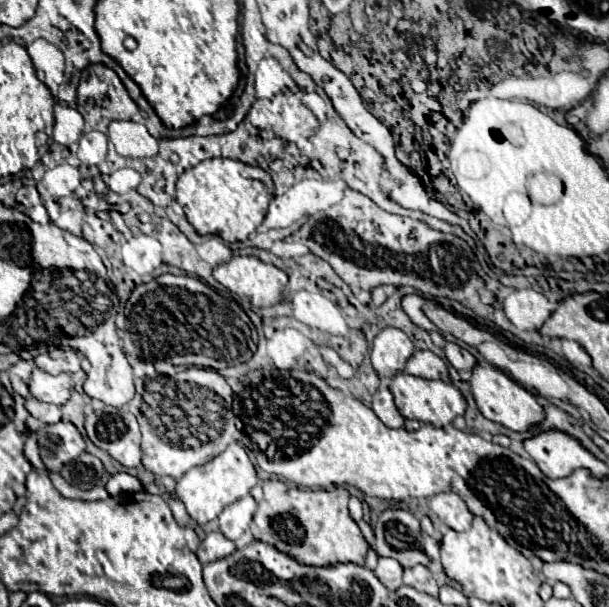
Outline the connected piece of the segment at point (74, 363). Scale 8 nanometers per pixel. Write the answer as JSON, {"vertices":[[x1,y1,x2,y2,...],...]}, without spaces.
{"vertices":[[60,347,60,349,52,349,44,355,38,355,34,359,36,367,50,373,50,375,58,375,62,371,78,371,80,369,80,359,76,353,72,353,70,347]]}

